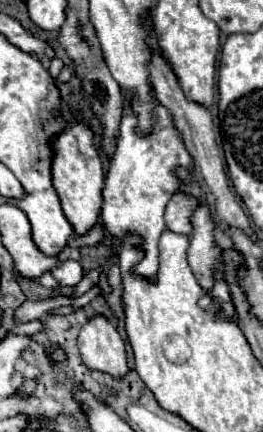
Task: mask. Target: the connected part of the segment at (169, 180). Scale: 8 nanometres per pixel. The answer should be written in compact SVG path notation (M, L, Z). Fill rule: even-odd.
M155 105L153 109L153 127L149 133L137 133L137 117L125 115L121 121L121 135L117 143L117 151L111 159L111 167L105 179L103 187L103 209L101 219L103 227L111 237L115 239L115 245L121 245L121 239L127 233L139 233L145 239L145 259L135 265L135 273L143 275L147 279L155 279L157 275L157 263L159 263L159 251L157 241L161 231L165 229L163 211L171 195L181 187L181 179L175 175L175 169L181 167L185 171L191 171L191 153L187 153L187 147L183 143L183 137L179 129L173 123L171 113L163 105Z

